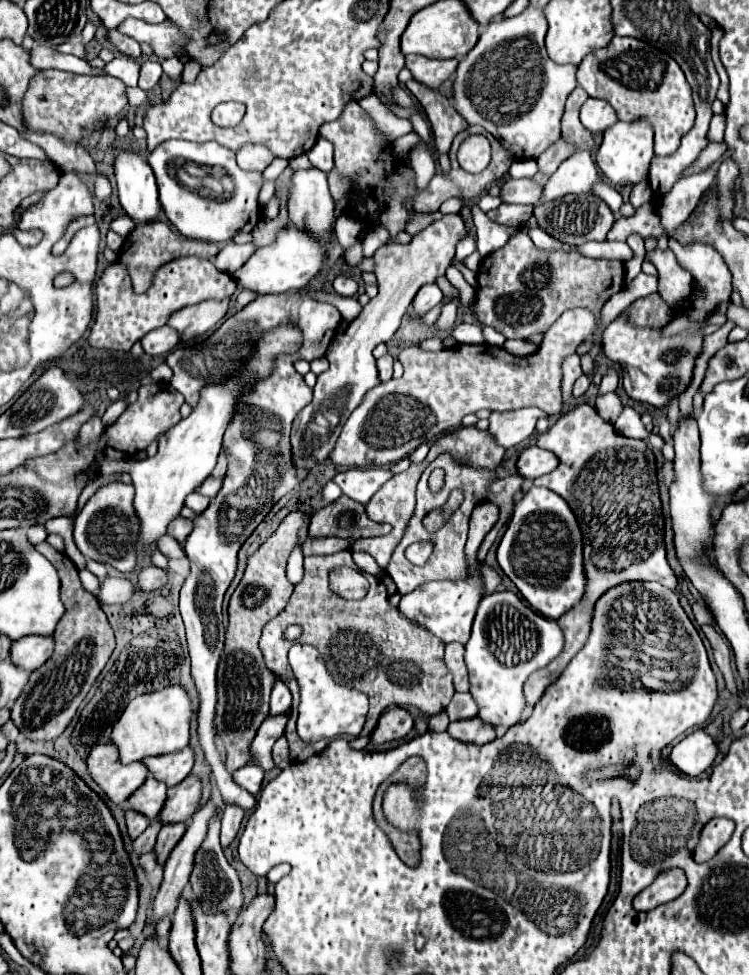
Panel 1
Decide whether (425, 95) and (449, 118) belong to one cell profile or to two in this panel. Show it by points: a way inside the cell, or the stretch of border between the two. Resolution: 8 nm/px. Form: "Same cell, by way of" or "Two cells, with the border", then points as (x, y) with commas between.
Same cell, by way of (446, 118)

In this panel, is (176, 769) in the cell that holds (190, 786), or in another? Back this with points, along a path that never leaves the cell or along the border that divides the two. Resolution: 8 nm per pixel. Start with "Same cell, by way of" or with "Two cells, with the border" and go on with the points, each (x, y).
Two cells, with the border (168, 788), (178, 785), (179, 783), (181, 783), (181, 781), (183, 781), (183, 779), (185, 779), (185, 777), (188, 777), (191, 774)

